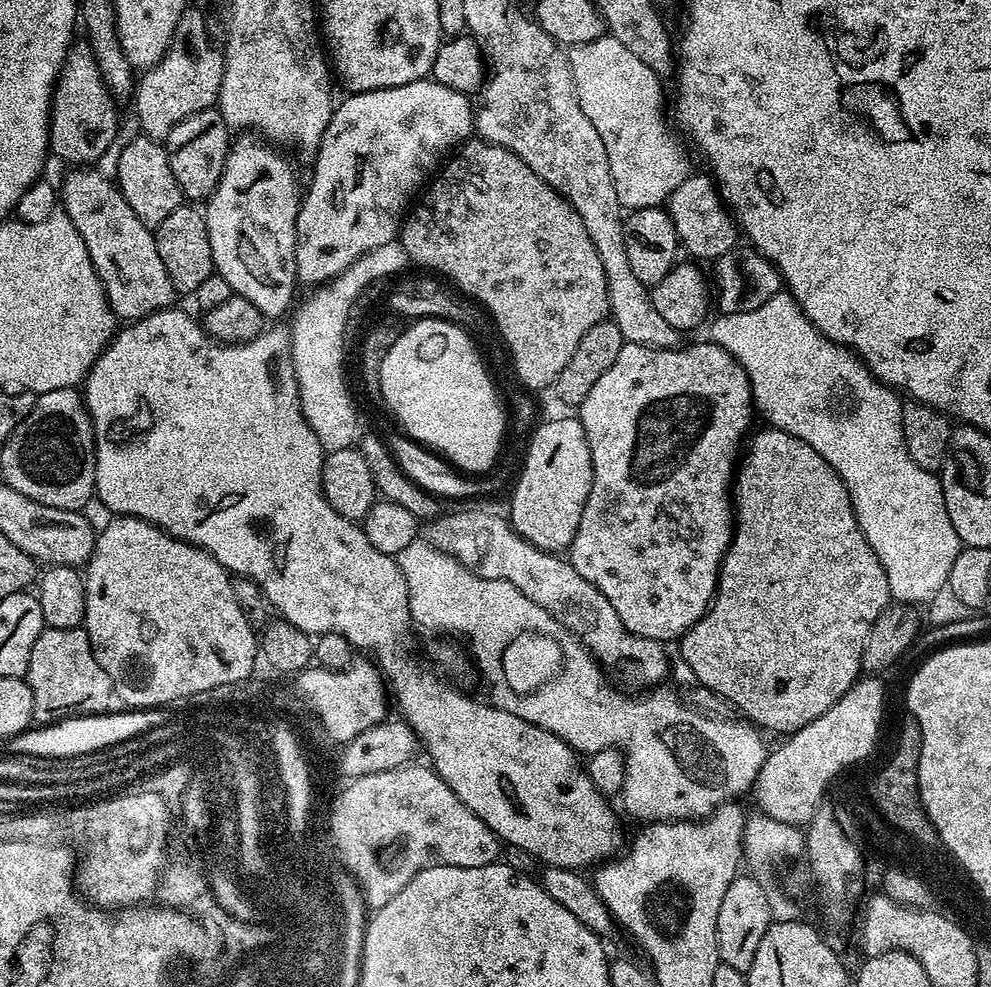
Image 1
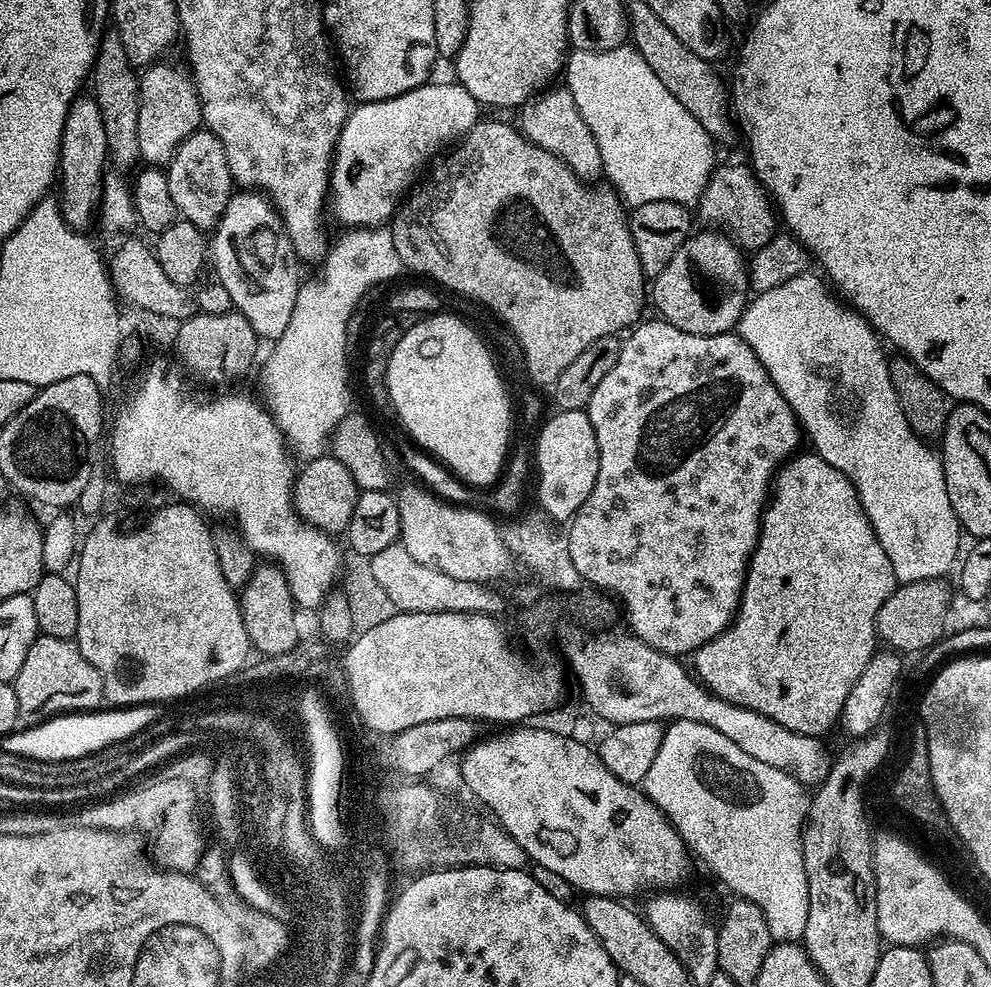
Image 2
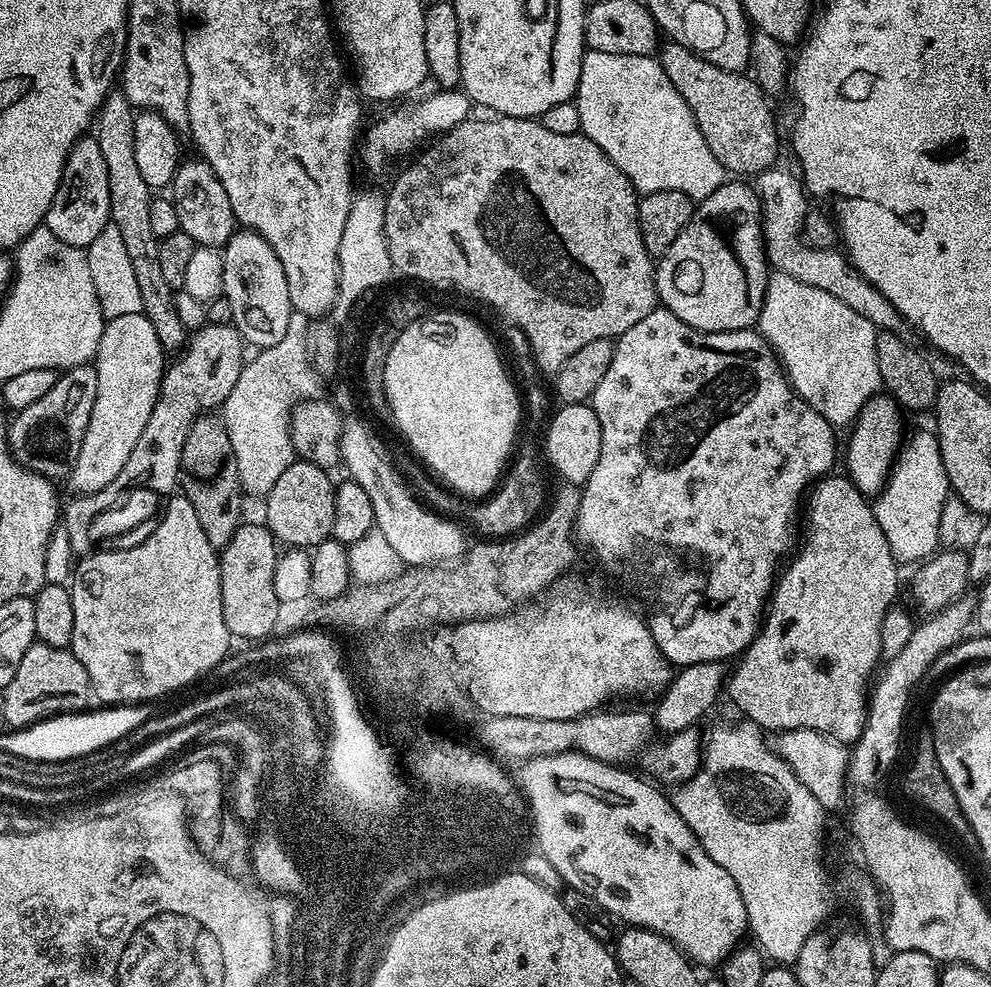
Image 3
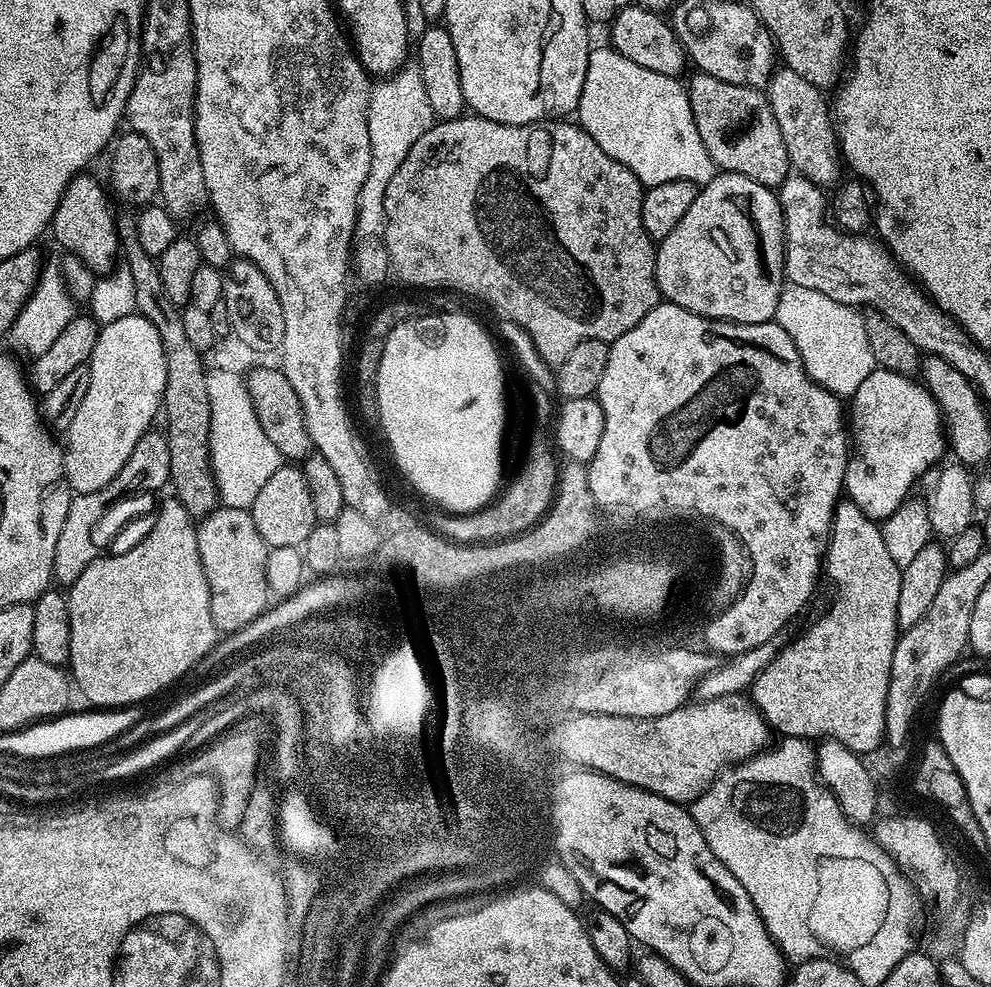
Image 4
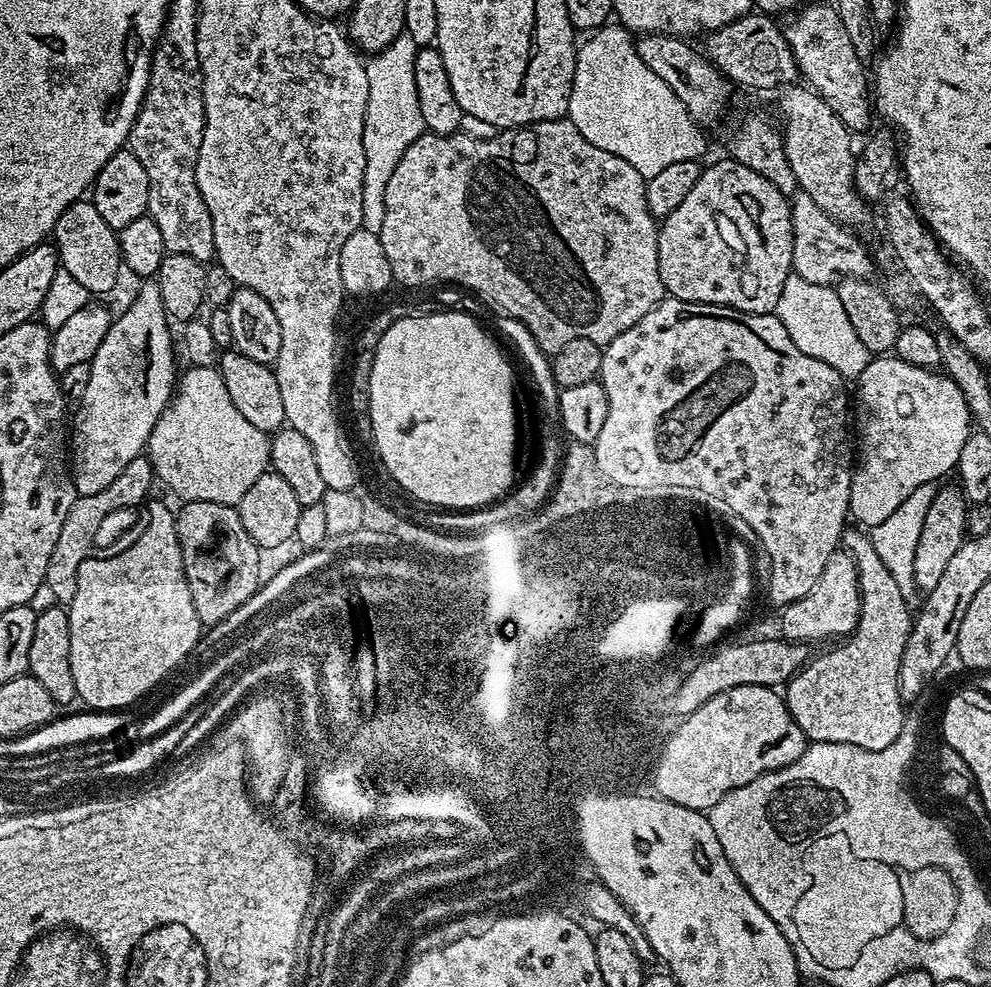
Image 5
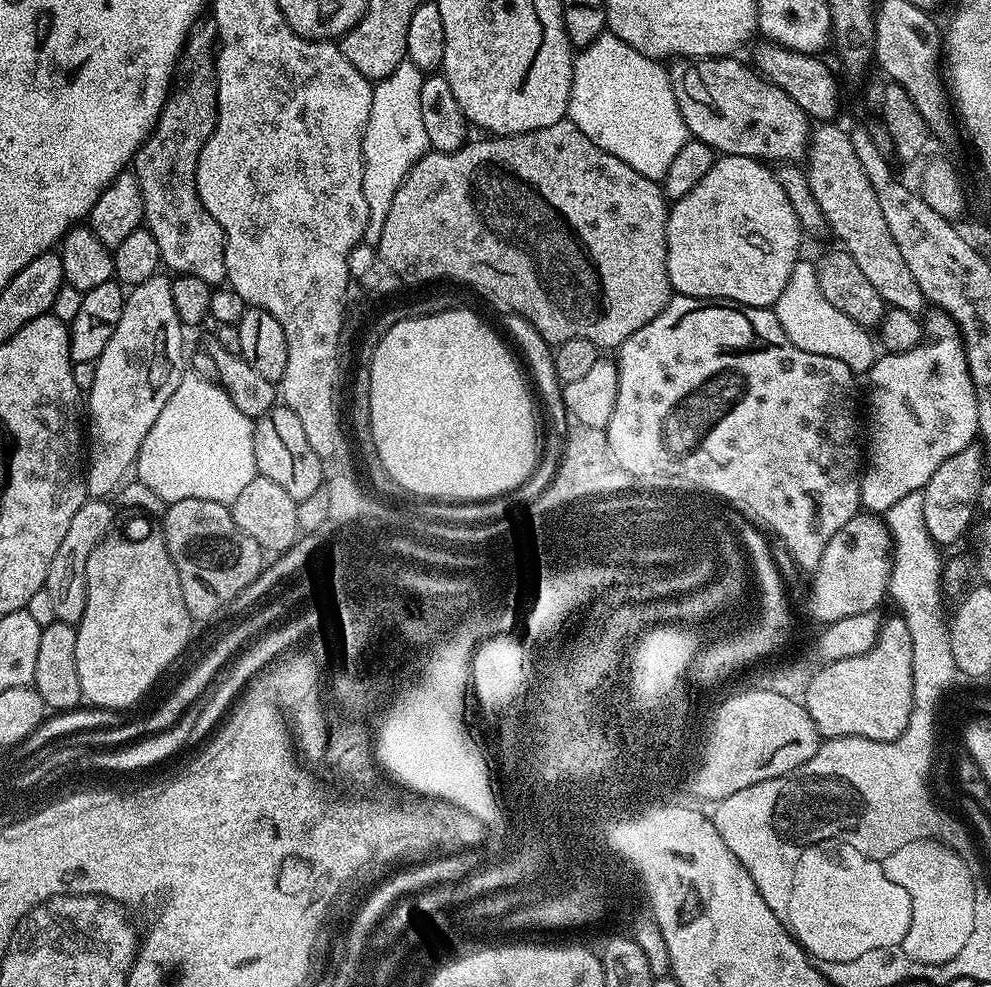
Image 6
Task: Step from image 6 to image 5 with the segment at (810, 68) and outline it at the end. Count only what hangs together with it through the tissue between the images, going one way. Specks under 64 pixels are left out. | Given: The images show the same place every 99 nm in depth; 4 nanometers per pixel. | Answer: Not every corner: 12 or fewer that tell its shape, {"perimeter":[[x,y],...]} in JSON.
{"perimeter":[[771,15],[707,33],[706,55],[733,85],[783,89],[794,54]]}

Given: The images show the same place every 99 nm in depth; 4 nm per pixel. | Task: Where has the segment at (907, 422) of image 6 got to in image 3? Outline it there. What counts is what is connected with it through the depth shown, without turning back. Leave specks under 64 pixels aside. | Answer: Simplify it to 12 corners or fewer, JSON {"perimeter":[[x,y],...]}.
{"perimeter":[[891,396],[865,402],[851,427],[846,475],[858,491],[885,485],[906,440]]}

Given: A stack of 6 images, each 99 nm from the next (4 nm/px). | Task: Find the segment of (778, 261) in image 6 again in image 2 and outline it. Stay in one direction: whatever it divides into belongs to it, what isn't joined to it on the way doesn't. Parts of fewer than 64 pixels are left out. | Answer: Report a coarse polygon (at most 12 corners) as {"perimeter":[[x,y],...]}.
{"perimeter":[[697,231],[650,284],[686,334],[732,332],[750,299],[735,240]]}

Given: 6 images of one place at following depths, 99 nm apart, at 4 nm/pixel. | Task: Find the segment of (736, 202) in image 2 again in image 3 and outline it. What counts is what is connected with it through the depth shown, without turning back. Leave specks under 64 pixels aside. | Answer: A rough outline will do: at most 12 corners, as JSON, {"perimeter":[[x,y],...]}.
{"perimeter":[[799,175],[755,177],[775,271],[846,302],[877,330],[901,331],[891,302],[843,251],[814,248]]}

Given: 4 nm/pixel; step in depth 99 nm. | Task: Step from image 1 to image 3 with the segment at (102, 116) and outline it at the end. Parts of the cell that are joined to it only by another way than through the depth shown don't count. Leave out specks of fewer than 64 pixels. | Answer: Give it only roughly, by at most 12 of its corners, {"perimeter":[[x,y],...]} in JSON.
{"perimeter":[[95,135],[77,140],[43,227],[87,249],[111,219]]}

